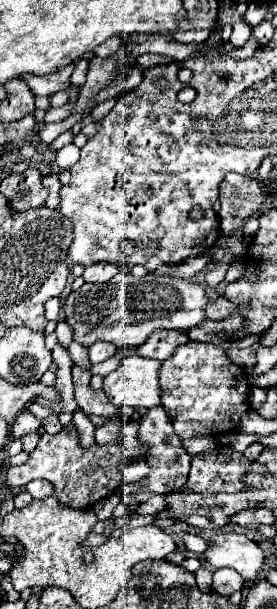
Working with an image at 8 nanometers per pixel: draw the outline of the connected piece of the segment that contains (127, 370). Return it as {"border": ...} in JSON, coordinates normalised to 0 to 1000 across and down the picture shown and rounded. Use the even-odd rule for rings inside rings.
{"border":[[[444,586],[430,603],[379,619],[386,655],[422,668],[567,668],[581,662],[574,603],[567,589]]]}

